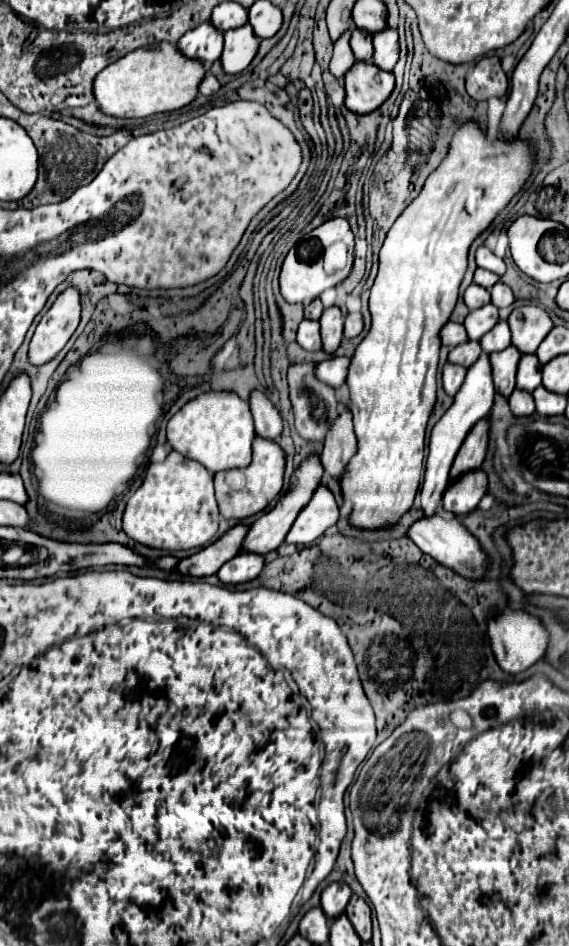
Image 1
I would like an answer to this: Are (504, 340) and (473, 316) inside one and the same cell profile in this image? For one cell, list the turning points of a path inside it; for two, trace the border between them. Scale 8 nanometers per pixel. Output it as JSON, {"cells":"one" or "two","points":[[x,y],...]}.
{"cells":"two","points":[[480,340],[486,333],[488,333],[488,331],[492,330],[492,327],[494,327],[494,325],[498,324],[499,320]]}

